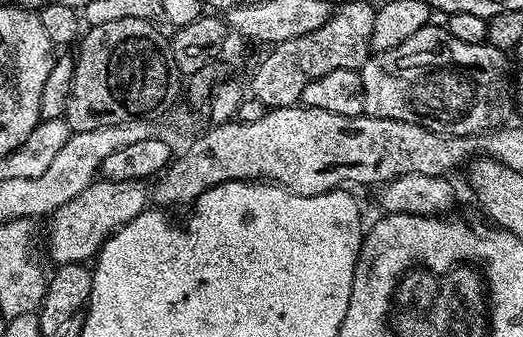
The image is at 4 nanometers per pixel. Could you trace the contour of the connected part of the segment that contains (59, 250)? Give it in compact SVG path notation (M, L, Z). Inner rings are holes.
M96 179L77 198L65 202L51 213L47 228L47 248L56 265L87 262L98 253L99 248L121 227L133 222L149 204L149 188L144 181L113 182Z

